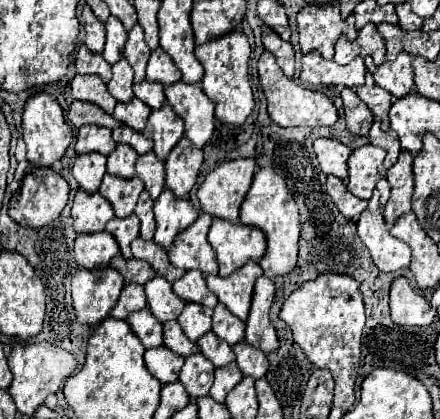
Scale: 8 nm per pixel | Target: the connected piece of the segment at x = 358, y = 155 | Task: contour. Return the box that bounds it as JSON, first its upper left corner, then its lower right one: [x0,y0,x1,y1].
[348,144,386,200]

